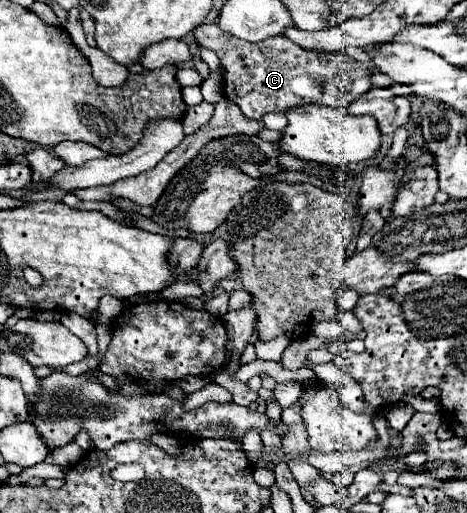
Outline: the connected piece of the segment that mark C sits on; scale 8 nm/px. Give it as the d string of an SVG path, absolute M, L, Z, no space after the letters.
M201 23L195 31L195 41L201 47L207 47L217 53L225 73L223 73L223 95L239 105L245 117L261 119L265 113L319 103L327 107L347 109L355 99L373 89L369 77L373 73L371 65L357 63L339 53L319 53L303 49L289 41L287 37L270 37L258 43L249 43L227 35L219 29L217 23Z

